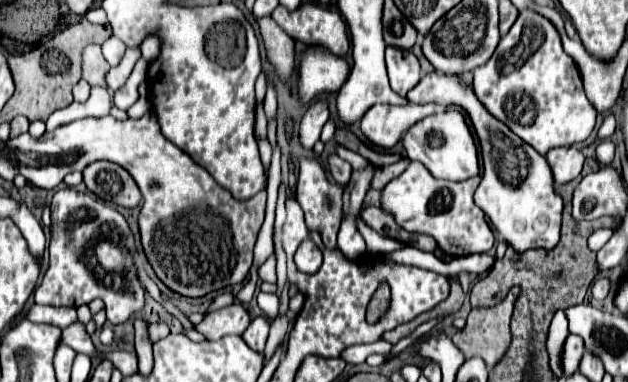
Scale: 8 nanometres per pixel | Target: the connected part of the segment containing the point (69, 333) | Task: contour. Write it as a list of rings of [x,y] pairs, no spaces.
[[[76,320],[68,328],[64,328],[64,332],[62,332],[62,344],[68,344],[76,352],[82,352],[82,354],[88,354],[88,356],[96,354],[94,344],[90,340],[90,334],[86,332],[86,324],[82,324],[80,320]]]

